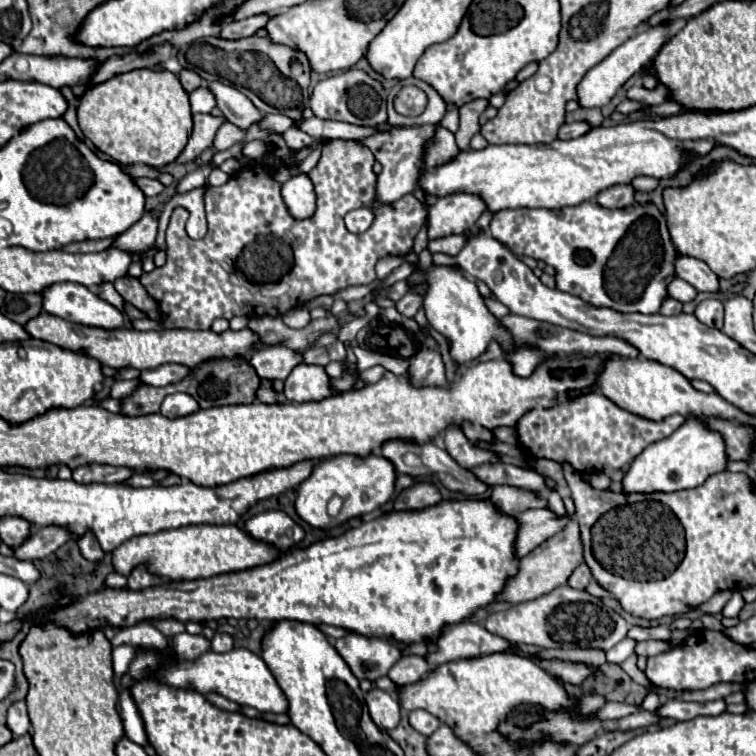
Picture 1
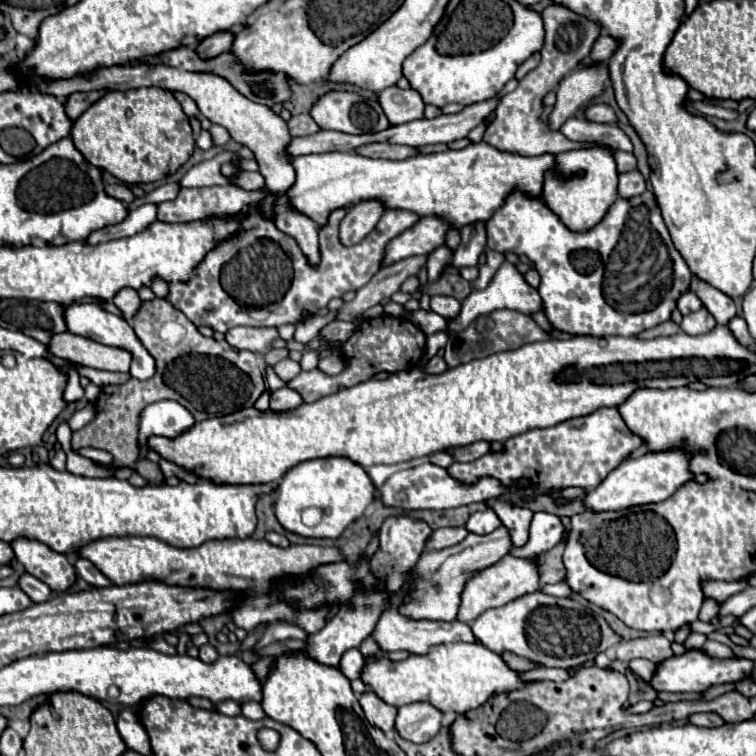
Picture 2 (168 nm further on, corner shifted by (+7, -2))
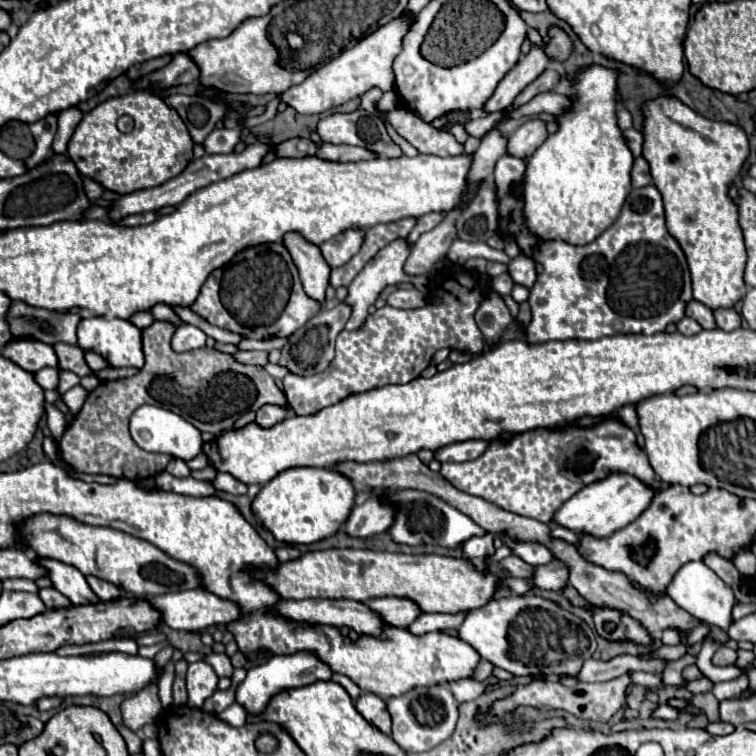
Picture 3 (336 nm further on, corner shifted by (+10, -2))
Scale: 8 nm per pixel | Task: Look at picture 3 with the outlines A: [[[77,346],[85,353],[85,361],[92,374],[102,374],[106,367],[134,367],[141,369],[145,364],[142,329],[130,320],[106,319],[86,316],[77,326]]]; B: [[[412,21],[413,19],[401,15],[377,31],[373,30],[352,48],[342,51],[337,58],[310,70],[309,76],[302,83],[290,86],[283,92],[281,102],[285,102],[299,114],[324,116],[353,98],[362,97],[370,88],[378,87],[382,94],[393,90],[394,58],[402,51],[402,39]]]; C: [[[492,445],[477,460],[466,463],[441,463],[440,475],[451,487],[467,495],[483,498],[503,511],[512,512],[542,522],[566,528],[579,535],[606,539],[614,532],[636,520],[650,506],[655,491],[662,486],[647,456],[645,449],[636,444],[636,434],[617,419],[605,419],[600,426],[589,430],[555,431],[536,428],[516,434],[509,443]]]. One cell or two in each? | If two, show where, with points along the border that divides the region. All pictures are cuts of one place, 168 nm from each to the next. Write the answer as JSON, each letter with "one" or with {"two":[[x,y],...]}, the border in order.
{"A":{"two":[[84,352],[86,350],[93,351],[108,366]]},"B":"one","C":{"two":[[655,490],[633,475],[610,473],[576,491],[551,516],[552,523]]}}

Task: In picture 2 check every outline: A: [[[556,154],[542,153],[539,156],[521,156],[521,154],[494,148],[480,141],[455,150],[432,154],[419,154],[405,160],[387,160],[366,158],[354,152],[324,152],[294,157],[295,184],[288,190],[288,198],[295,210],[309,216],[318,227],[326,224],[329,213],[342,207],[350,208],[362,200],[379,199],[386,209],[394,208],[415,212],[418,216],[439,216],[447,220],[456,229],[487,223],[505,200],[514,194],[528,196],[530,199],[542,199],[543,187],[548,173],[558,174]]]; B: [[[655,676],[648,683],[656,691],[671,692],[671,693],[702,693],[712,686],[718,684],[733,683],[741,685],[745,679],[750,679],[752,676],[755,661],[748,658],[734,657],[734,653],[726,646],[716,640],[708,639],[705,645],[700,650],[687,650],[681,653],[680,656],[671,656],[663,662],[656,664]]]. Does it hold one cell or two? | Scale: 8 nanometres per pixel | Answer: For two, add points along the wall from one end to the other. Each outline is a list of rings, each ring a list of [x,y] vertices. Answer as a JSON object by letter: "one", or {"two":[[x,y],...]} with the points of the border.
{"A":"one","B":{"two":[[701,649],[712,657],[733,657]]}}

